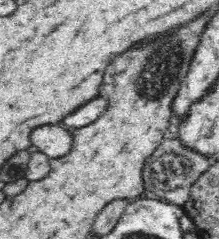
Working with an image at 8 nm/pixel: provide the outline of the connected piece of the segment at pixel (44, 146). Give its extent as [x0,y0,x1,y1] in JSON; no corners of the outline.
[32,125,73,158]

